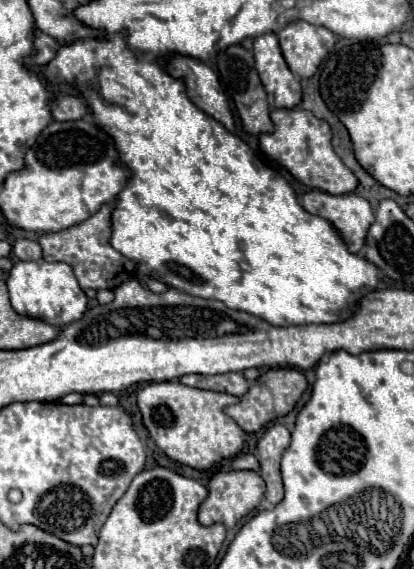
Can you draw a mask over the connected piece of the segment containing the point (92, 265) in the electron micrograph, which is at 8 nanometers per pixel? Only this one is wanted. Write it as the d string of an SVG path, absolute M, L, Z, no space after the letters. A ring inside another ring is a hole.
M104 204L94 216L90 216L86 222L54 232L54 234L44 234L38 242L44 252L44 260L52 262L66 262L72 266L80 288L88 290L114 290L120 286L124 280L132 278L136 274L136 262L130 260L130 270L128 270L128 258L124 258L118 250L112 248L110 244L110 234L112 234L112 210L114 204ZM104 240L104 242L102 242Z

